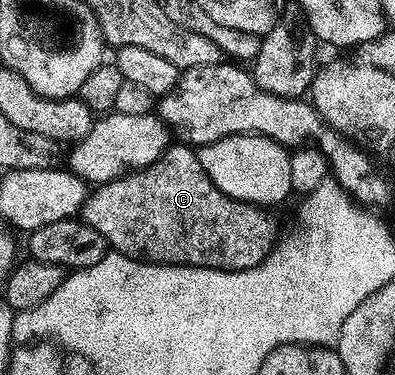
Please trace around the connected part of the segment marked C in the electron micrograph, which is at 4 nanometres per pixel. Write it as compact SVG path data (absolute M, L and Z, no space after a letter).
M188 144L170 145L161 158L155 160L147 168L135 170L132 174L124 174L123 177L110 182L102 182L94 190L97 191L94 194L92 191L86 197L85 203L81 205L79 211L81 221L91 224L91 228L95 228L95 232L99 232L99 236L103 236L105 243L116 253L126 254L129 258L134 258L136 262L156 262L159 266L202 266L212 270L246 270L259 265L279 241L277 226L273 223L272 216L269 215L272 213L260 206L252 206L250 202L240 202L234 198L228 198L226 194L219 192L219 188L215 188L215 184L207 176L207 172L203 172L203 164L199 164L197 159L197 150Z

